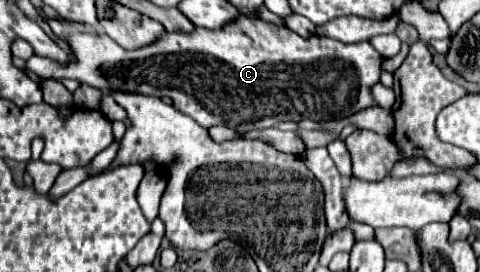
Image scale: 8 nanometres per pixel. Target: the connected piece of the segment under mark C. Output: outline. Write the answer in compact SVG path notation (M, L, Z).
M240 16L234 24L228 24L220 30L196 28L192 34L184 32L162 34L160 40L156 40L154 44L136 50L124 50L106 34L94 36L94 34L72 32L68 36L68 42L76 56L76 62L60 66L48 58L32 56L26 60L26 68L44 78L54 78L54 80L74 78L78 82L96 86L102 92L136 90L140 94L150 94L160 98L168 96L172 98L172 106L178 112L190 116L200 126L204 128L228 126L236 132L272 128L284 120L294 120L294 122L302 118L310 118L316 122L336 120L342 116L350 116L362 108L368 108L374 104L370 88L380 80L380 64L382 64L382 56L368 42L344 44L340 40L322 36L302 38L296 32L288 30L286 26L276 26L262 20L250 20L246 16Z

